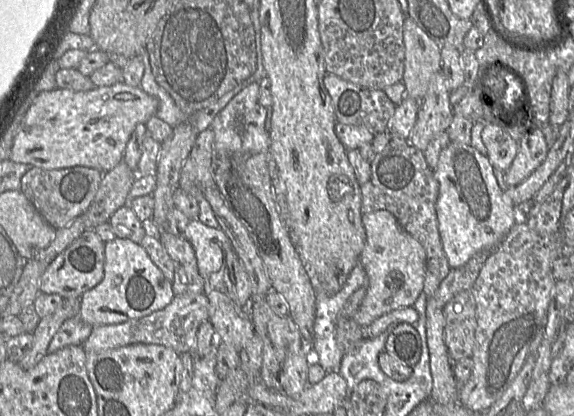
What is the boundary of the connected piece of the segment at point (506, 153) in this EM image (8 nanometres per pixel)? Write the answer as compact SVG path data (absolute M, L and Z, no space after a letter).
M485 124L481 137L487 149L486 157L500 171L507 171L518 152L518 143L501 127Z

